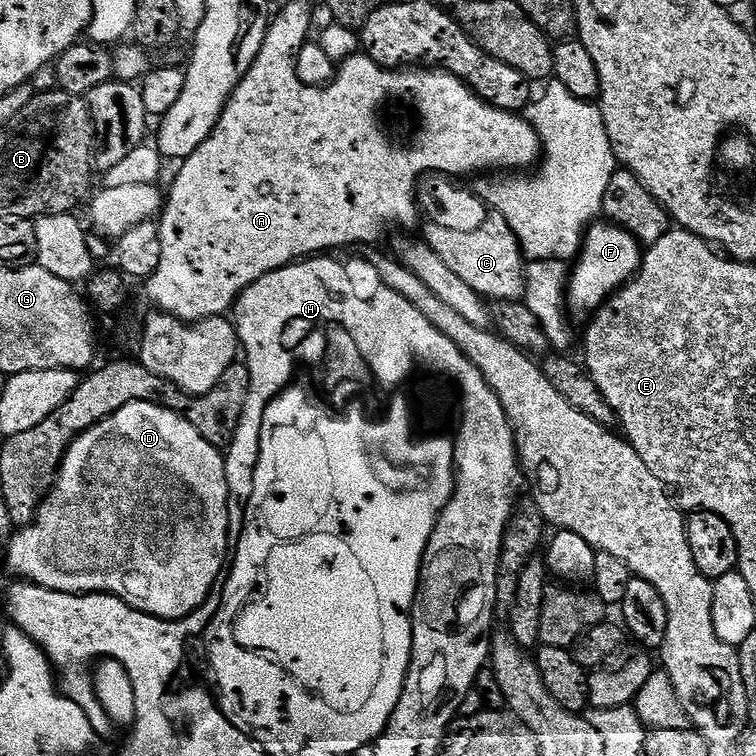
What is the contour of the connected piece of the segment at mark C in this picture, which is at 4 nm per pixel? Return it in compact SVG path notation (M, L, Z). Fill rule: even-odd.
M488 214L482 226L473 231L448 230L432 223L424 224L423 243L428 244L437 261L458 274L471 290L488 302L520 302L524 299L526 257L506 218Z

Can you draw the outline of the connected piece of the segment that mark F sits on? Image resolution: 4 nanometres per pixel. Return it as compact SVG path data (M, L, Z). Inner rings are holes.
M611 222L600 223L593 223L584 234L582 251L570 276L571 307L573 304L576 308L584 308L589 304L592 310L599 309L612 293L624 287L640 270L642 259L640 241L635 240L625 228L617 228Z

